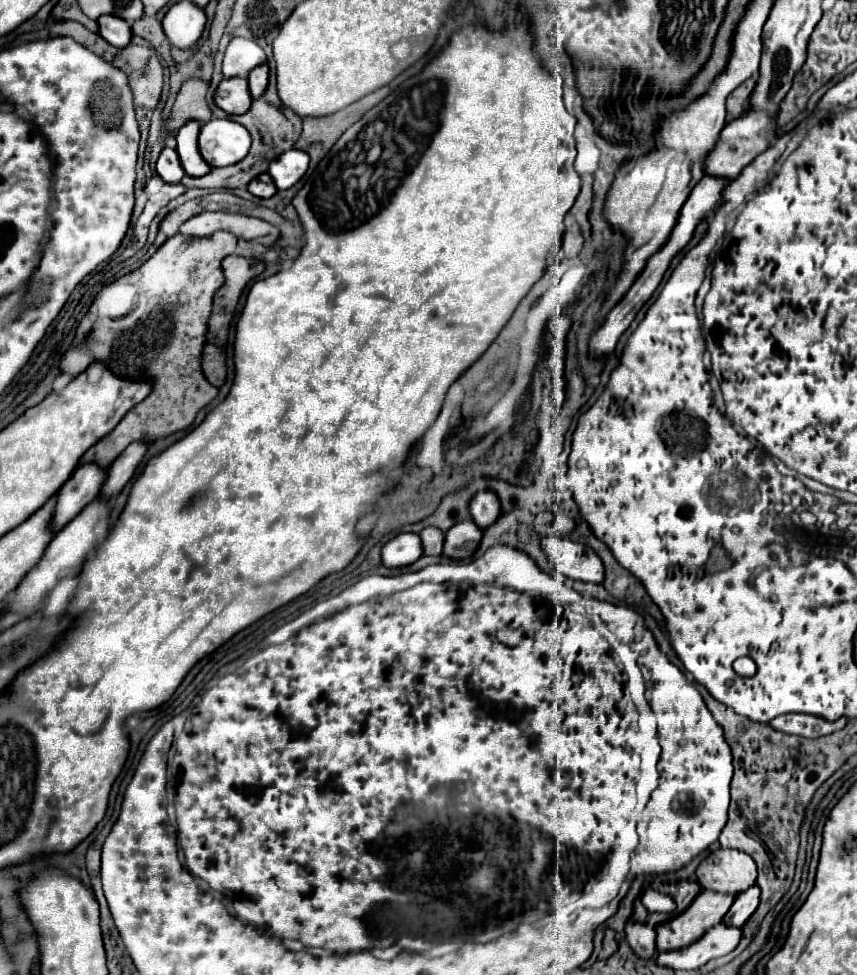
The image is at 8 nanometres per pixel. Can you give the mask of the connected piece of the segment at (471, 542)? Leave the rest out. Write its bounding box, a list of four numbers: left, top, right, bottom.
[443,520,483,560]

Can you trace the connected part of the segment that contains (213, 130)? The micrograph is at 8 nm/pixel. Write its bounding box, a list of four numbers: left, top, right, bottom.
[199,120,251,166]

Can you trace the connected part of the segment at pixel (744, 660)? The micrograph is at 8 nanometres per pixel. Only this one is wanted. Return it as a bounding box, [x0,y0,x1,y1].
[733,656,757,677]

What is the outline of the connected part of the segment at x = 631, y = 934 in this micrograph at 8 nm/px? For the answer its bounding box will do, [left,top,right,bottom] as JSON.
[625,920,657,958]

